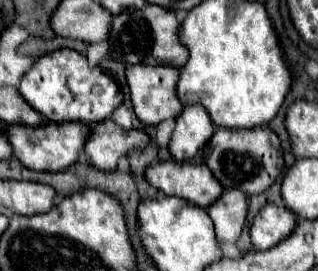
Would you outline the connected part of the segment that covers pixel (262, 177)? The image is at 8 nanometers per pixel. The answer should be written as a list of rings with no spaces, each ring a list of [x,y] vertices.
[[[216,128],[202,154],[204,164],[224,188],[236,188],[250,196],[264,192],[278,178],[280,158],[280,142],[268,128],[256,128],[252,132],[228,132],[228,128]]]

